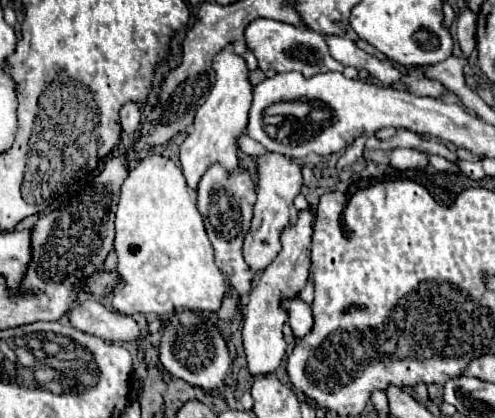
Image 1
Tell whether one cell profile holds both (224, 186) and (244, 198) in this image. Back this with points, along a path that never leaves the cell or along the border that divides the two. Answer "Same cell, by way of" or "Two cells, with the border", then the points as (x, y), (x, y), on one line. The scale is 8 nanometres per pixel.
Same cell, by way of (236, 188)

